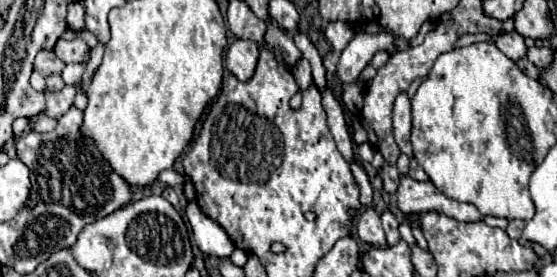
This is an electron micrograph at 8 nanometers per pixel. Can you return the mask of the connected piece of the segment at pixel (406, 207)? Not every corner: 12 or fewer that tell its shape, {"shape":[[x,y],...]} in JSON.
{"shape":[[402,177],[402,213],[438,211],[456,221],[482,221],[470,203],[442,195],[432,181]]}

